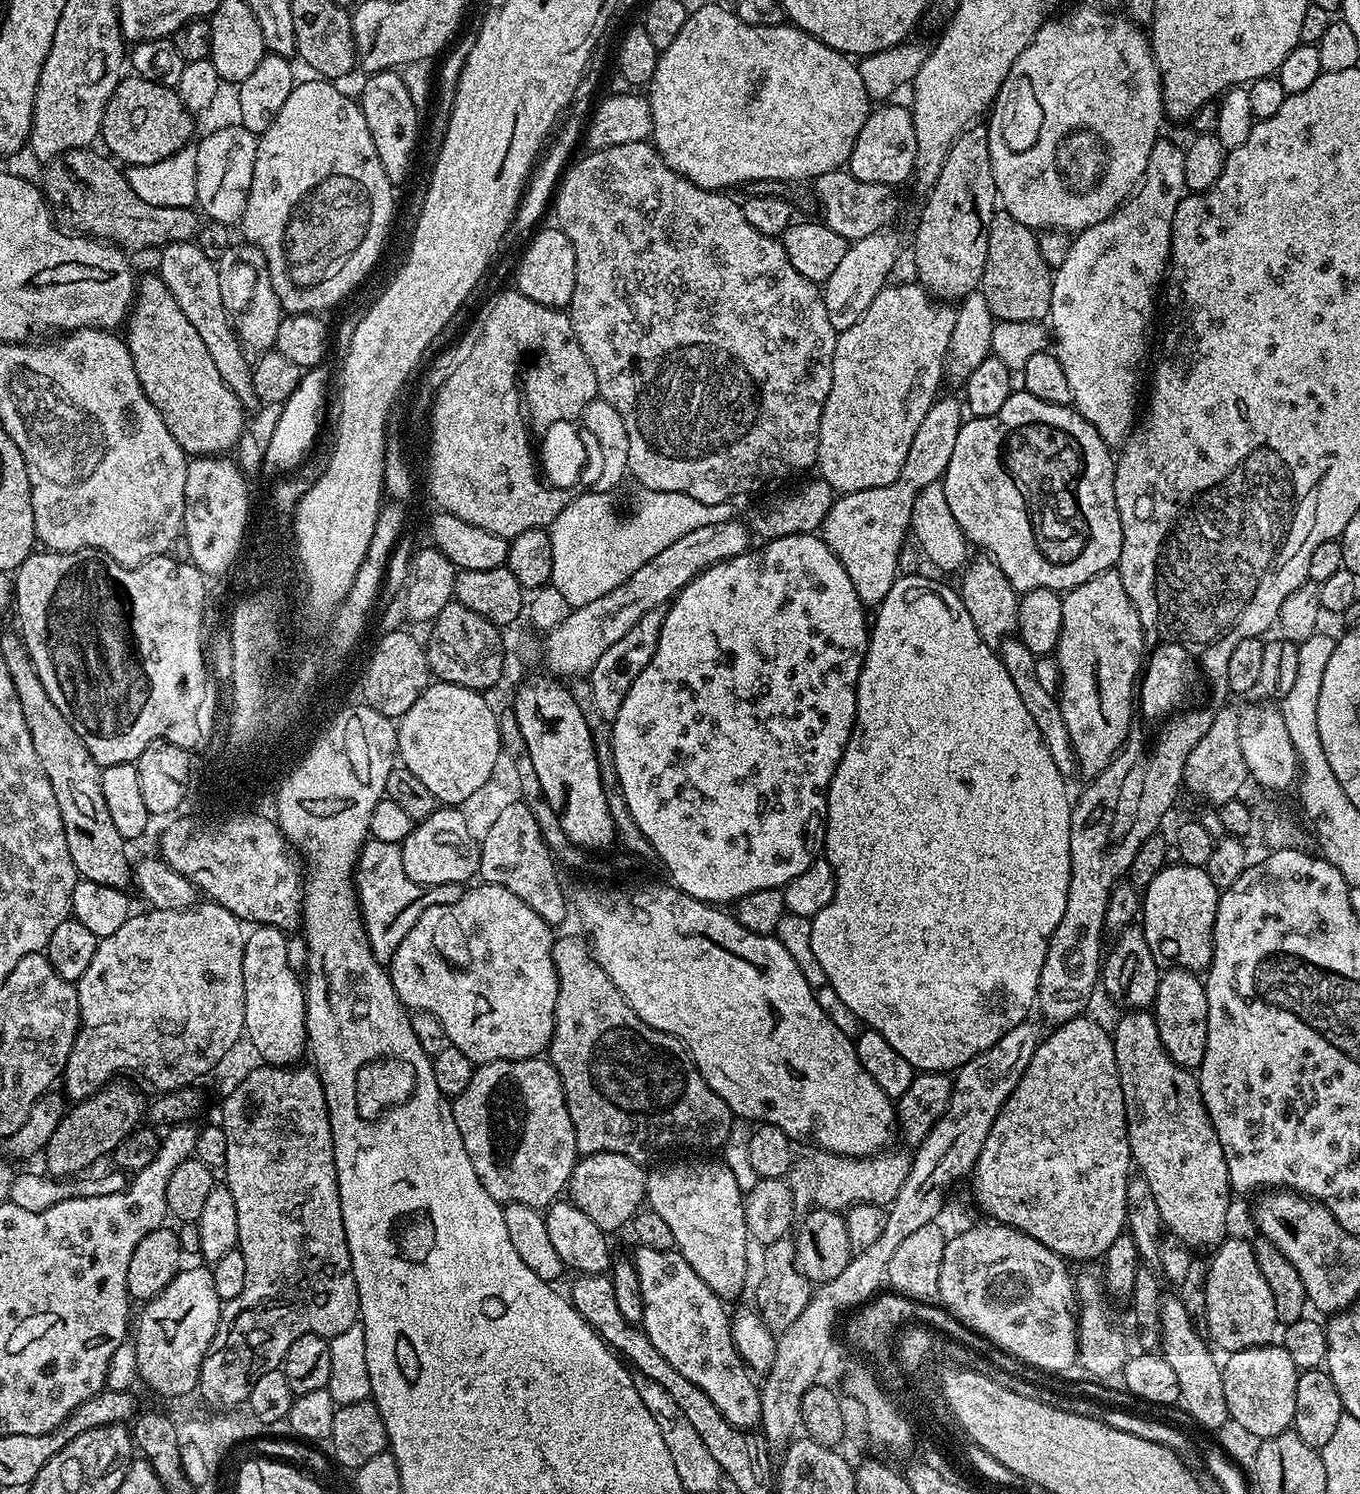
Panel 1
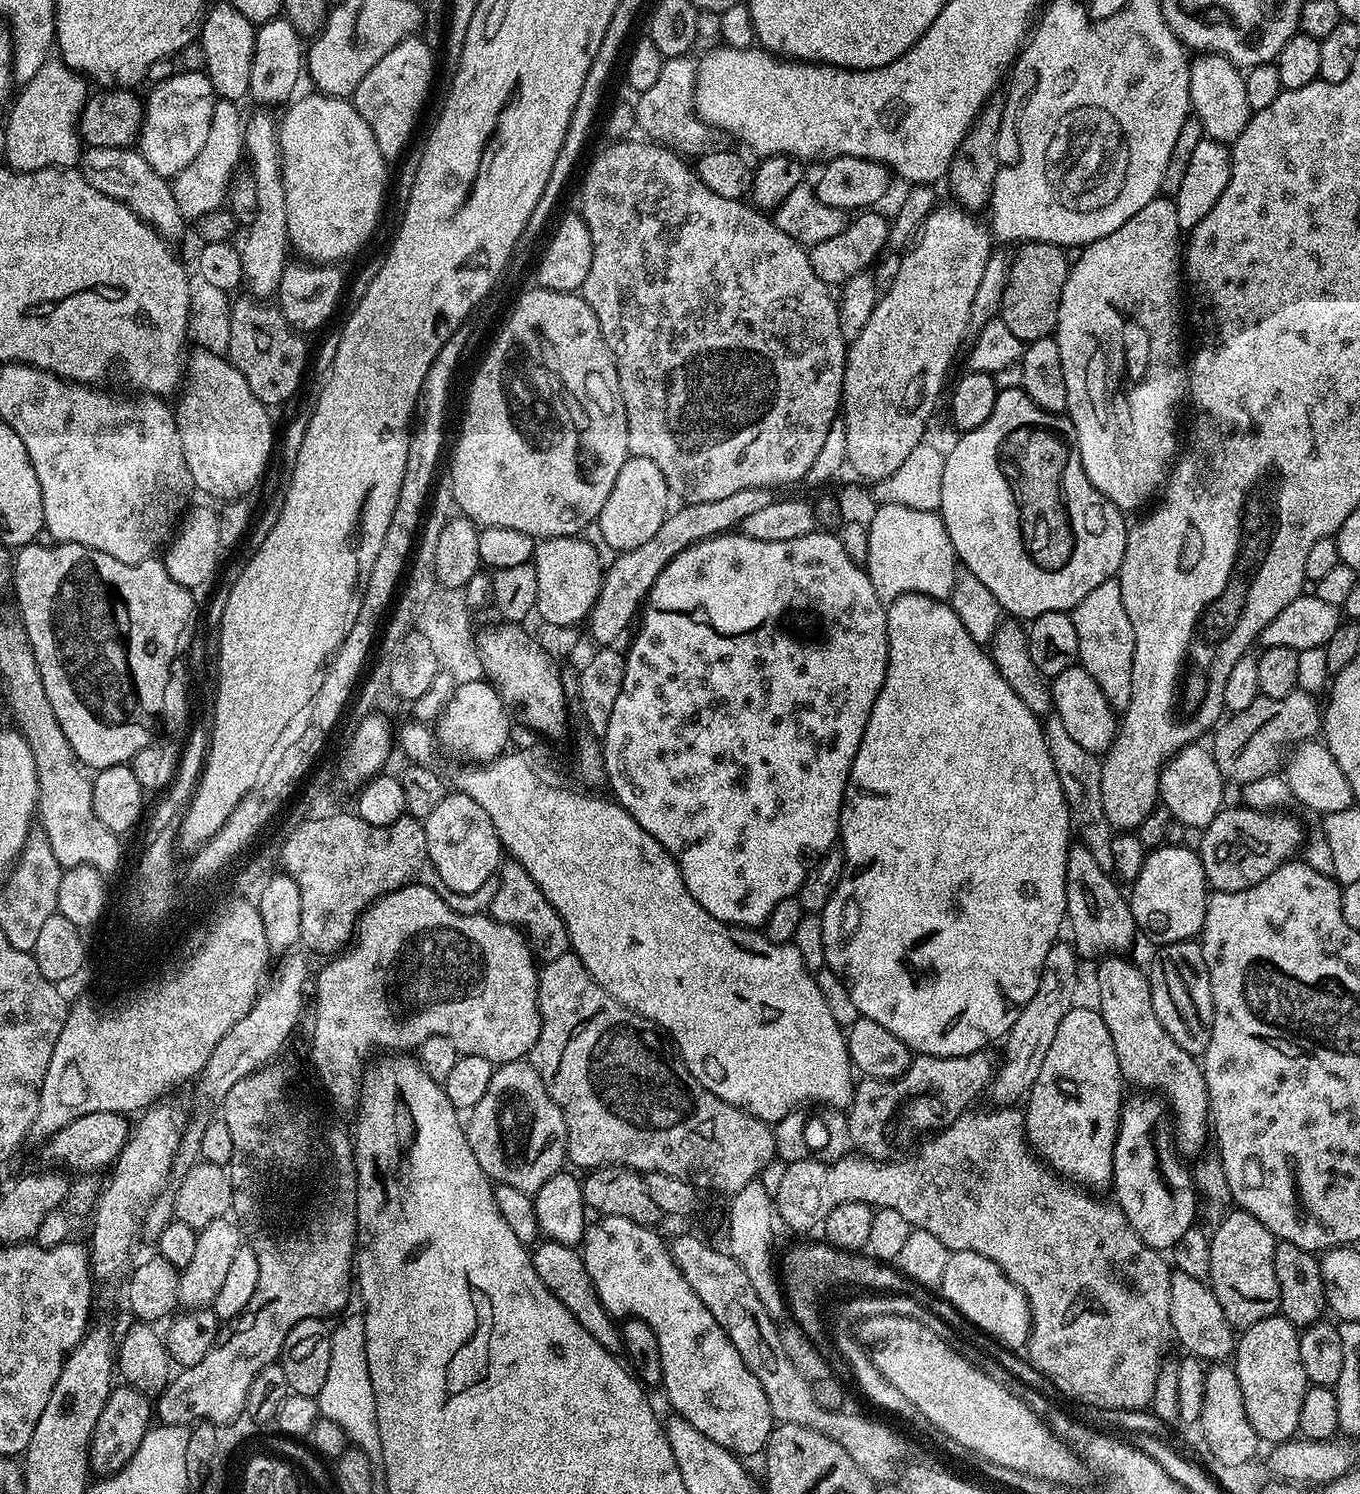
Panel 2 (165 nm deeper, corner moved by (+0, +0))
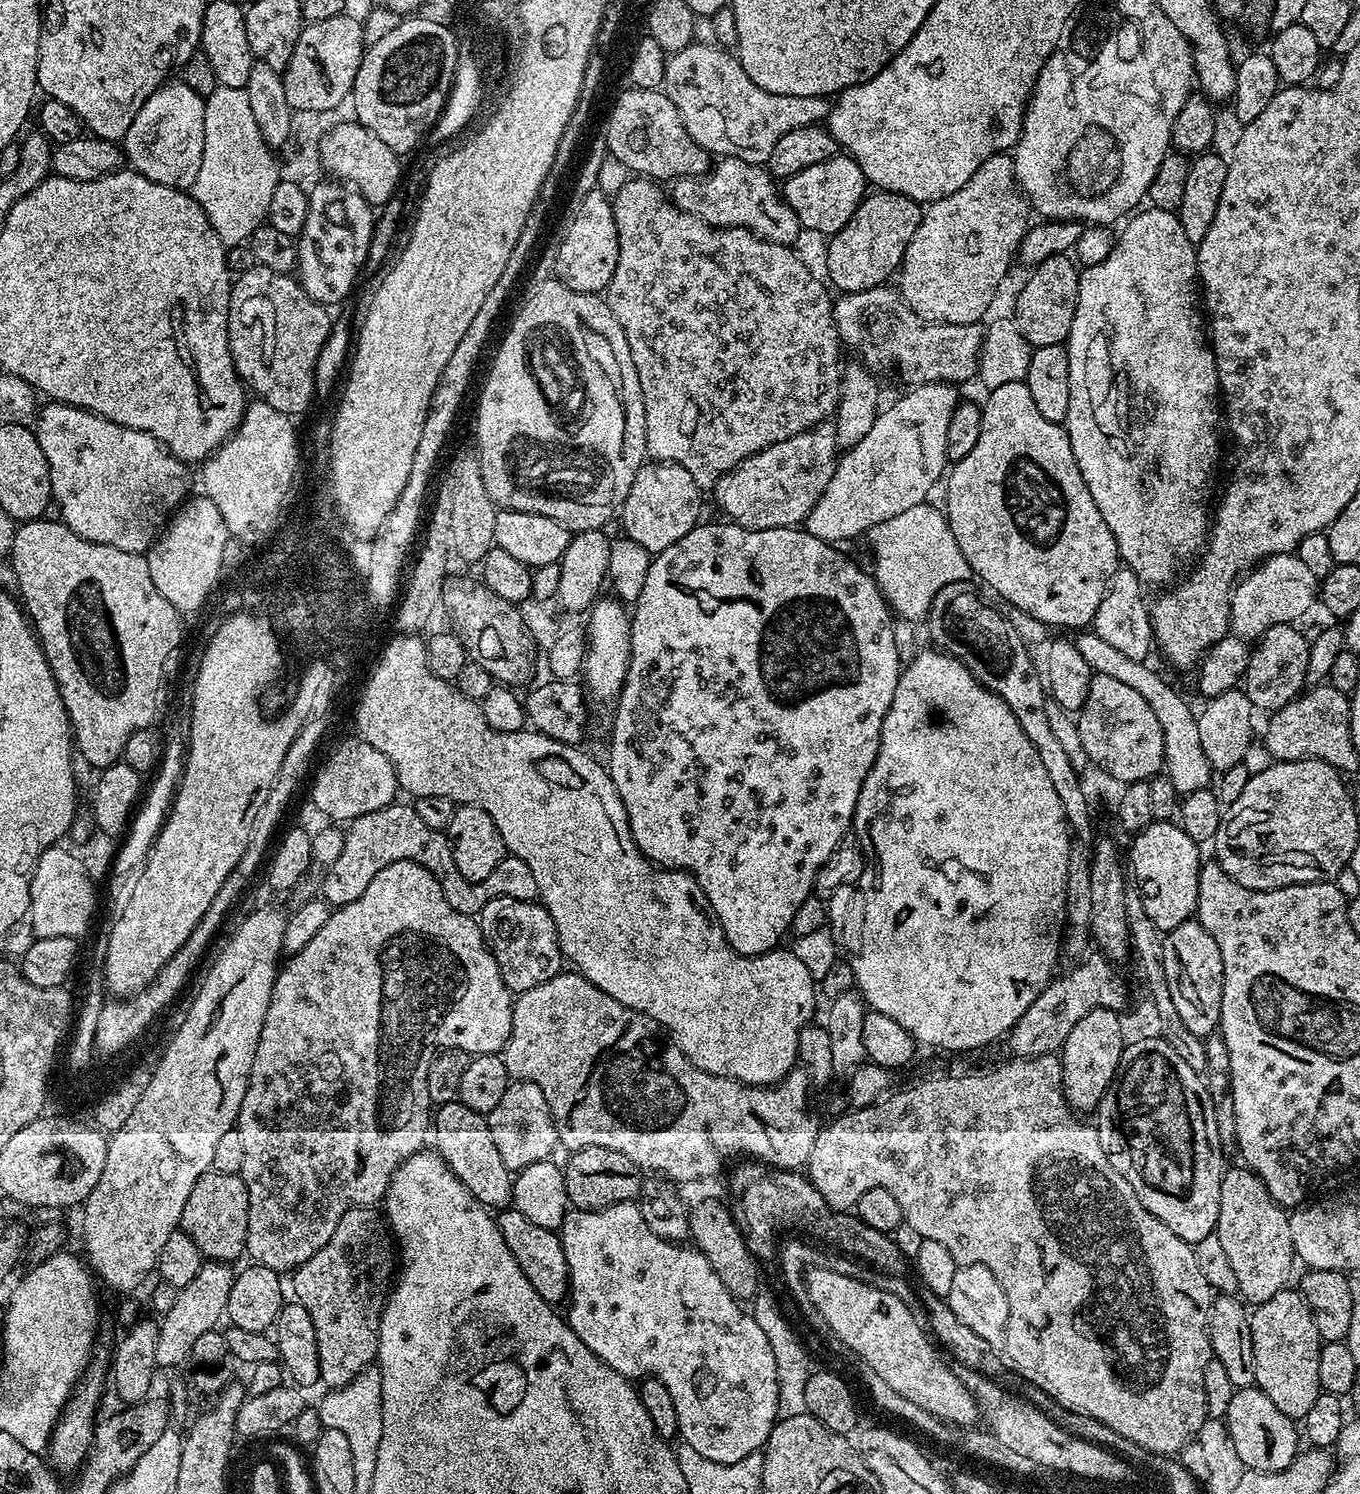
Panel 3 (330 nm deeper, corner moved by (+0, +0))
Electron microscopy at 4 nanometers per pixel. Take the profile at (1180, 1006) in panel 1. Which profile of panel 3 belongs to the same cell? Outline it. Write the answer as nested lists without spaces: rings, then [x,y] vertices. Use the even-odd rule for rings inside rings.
[[[1193,918],[1174,926],[1163,937],[1162,958],[1164,959],[1166,985],[1170,998],[1174,1000],[1174,1010],[1182,1018],[1182,1026],[1190,1034],[1207,1038],[1219,1029],[1222,1010],[1222,986],[1224,985],[1224,967],[1218,942]]]

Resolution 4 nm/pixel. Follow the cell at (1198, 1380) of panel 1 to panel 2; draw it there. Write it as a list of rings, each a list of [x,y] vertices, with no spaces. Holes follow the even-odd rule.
[[[1216,1362],[1207,1369],[1206,1402],[1202,1406],[1198,1428],[1202,1433],[1202,1440],[1204,1438],[1208,1443],[1209,1450],[1216,1458],[1217,1465],[1239,1468],[1240,1465],[1257,1459],[1256,1451],[1262,1447],[1262,1441],[1246,1414],[1246,1406],[1242,1400],[1242,1386],[1238,1386],[1238,1374],[1235,1367],[1224,1362]]]

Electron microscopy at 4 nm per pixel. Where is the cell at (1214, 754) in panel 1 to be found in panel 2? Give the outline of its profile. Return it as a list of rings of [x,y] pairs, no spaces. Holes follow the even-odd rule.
[[[1299,690],[1286,694],[1286,698],[1260,695],[1246,710],[1231,713],[1215,729],[1210,743],[1212,758],[1225,781],[1241,785],[1273,775],[1281,767],[1286,750],[1313,739],[1321,731],[1322,708],[1316,700],[1313,693]]]

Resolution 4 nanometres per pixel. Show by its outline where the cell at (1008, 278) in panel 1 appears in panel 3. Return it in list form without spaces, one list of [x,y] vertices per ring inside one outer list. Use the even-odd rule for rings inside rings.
[[[1063,254],[1046,258],[1041,264],[1035,265],[1028,273],[1026,286],[1018,294],[1014,321],[1022,337],[1032,348],[1064,344],[1070,334],[1070,326],[1074,322],[1074,310],[1078,306],[1078,286],[1080,285],[1081,269],[1071,255]]]

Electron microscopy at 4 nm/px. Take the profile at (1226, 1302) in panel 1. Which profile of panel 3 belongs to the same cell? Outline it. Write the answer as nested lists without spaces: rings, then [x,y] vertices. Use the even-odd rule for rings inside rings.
[[[1229,1167],[1220,1179],[1220,1205],[1214,1234],[1226,1249],[1234,1278],[1238,1278],[1236,1292],[1249,1305],[1255,1306],[1289,1287],[1288,1275],[1294,1265],[1294,1253],[1289,1213],[1248,1167],[1239,1167]]]

